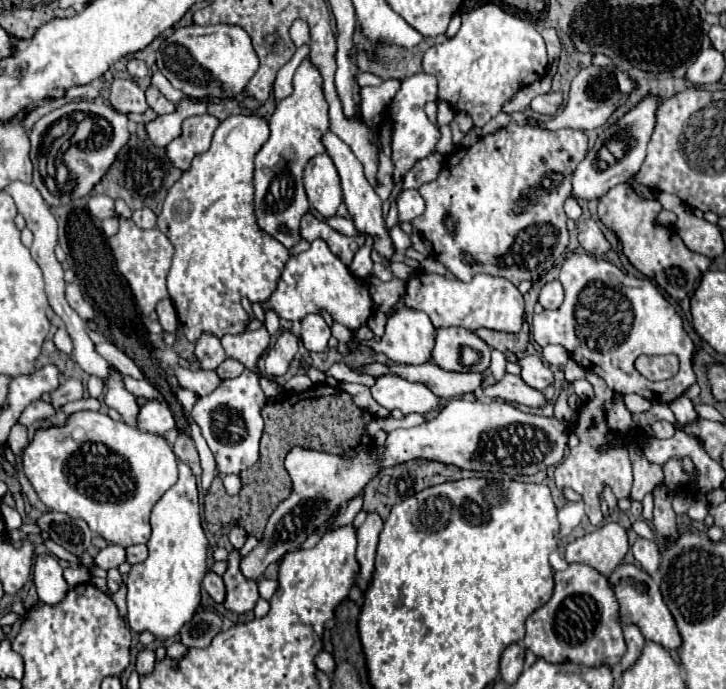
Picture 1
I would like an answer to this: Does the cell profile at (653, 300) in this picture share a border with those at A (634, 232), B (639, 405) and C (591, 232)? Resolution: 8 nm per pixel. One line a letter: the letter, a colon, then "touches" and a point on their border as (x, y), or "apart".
A: touches (658, 287)
B: touches (638, 394)
C: touches (593, 254)

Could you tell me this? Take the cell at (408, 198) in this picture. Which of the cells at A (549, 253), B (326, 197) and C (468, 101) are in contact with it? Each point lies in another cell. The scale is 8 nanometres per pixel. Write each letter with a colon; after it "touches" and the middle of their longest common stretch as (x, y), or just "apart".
A: touches (424, 205)
B: apart
C: apart

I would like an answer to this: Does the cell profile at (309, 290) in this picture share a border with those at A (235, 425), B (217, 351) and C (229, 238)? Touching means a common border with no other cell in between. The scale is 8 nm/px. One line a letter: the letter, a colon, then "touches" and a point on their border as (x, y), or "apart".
A: apart
B: apart
C: touches (278, 281)

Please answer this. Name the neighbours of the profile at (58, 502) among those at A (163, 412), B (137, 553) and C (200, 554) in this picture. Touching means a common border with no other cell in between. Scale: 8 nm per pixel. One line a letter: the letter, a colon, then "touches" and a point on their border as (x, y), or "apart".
A: touches (148, 431)
B: touches (136, 544)
C: touches (158, 500)

